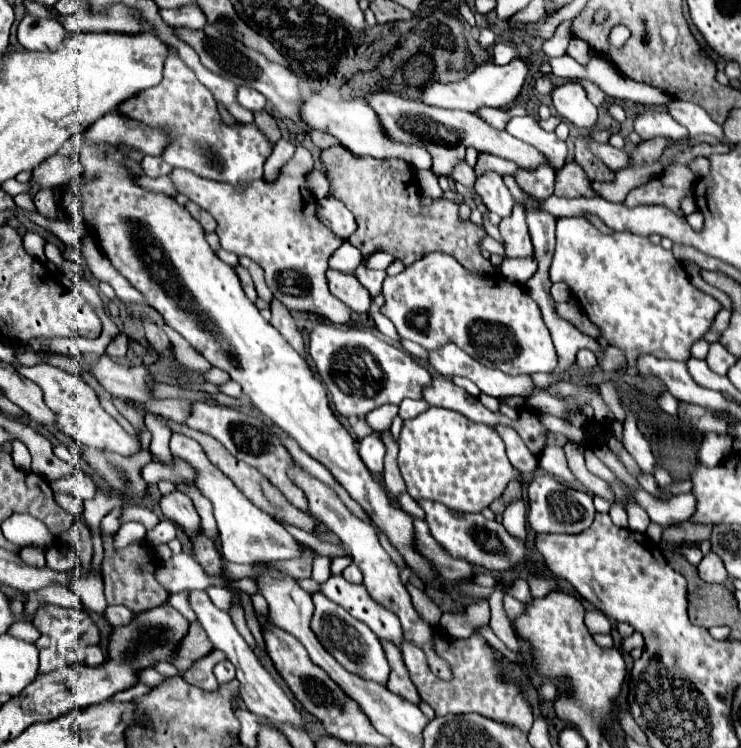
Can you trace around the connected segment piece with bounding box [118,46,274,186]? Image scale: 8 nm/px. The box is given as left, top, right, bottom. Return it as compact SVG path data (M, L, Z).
M168 46L168 50L164 80L146 92L138 92L136 98L128 98L126 104L118 106L118 110L146 126L160 128L170 136L170 144L166 144L162 160L172 168L182 168L200 178L232 186L262 178L262 166L272 154L274 144L256 128L256 124L224 124L210 90L196 78L194 70L182 62L174 46Z

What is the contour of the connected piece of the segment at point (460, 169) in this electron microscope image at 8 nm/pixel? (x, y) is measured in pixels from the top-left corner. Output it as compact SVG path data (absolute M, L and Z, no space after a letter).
M460 162L460 164L456 164L456 168L452 170L452 174L450 174L452 178L456 178L456 182L460 182L460 184L464 184L466 188L474 188L474 182L476 182L476 174L474 174L474 170L472 170L472 166L468 166L466 162Z

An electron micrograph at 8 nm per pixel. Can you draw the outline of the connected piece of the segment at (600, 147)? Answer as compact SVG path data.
M590 142L590 150L614 172L630 166L630 156L626 154L626 150L618 150L618 148L612 148L610 144L596 144L596 142Z

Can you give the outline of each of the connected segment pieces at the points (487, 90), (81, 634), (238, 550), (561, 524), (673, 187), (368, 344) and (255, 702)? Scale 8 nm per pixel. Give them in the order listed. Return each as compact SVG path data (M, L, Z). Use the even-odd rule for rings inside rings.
M516 58L506 66L498 66L498 64L484 64L478 66L468 78L454 82L454 84L432 84L426 86L426 90L420 96L420 102L430 104L430 106L438 106L438 108L456 108L456 110L466 110L466 112L478 112L480 108L488 106L488 108L504 108L508 104L512 104L522 86L524 86L524 78L528 74L528 66Z
M40 606L34 618L34 626L48 634L58 648L58 654L68 662L84 662L84 640L100 640L96 624L80 610ZM76 636L76 644L74 644Z
M174 432L172 440L170 440L170 450L174 456L180 456L182 460L190 462L196 472L198 478L194 480L194 484L200 488L200 492L214 504L214 516L218 522L218 532L220 532L220 540L222 540L222 552L224 558L228 562L236 562L236 564L268 564L274 560L288 560L288 558L296 558L300 556L300 546L298 542L286 532L286 528L274 520L270 514L266 514L264 510L256 508L234 484L228 476L224 476L220 470L216 470L208 458L204 456L200 444L184 434Z
M540 474L530 482L528 506L528 524L536 534L580 534L590 528L596 514L590 494L560 484L552 474Z
M684 164L668 166L660 176L652 178L648 184L630 190L630 194L624 200L624 204L626 206L660 204L660 206L666 206L672 212L682 216L680 200L692 194L694 180L696 180L696 176Z
M318 324L312 330L312 334L310 334L310 356L316 362L316 368L318 368L322 382L326 384L328 392L332 394L334 408L346 418L368 414L370 410L384 406L386 402L400 404L404 398L418 400L418 398L422 398L422 388L426 384L430 384L430 380L432 380L428 370L422 368L406 350L390 346L384 340L372 336L370 332L352 330L352 328L346 330L346 328L334 326L334 324Z
M192 590L190 592L190 604L192 604L192 610L196 612L196 618L200 620L200 624L204 626L208 638L212 640L214 648L222 650L226 654L226 658L234 664L236 668L236 678L240 682L240 696L246 704L246 708L258 716L264 716L264 718L270 718L274 722L288 722L292 724L292 728L296 730L302 730L306 732L306 726L304 726L304 718L302 714L296 710L296 706L292 704L292 700L284 694L284 690L274 682L274 678L270 676L270 672L258 662L258 658L254 656L252 648L244 642L244 638L238 634L238 630L234 628L228 612L216 608L212 604L212 600L208 598L206 592L198 592L198 590Z

